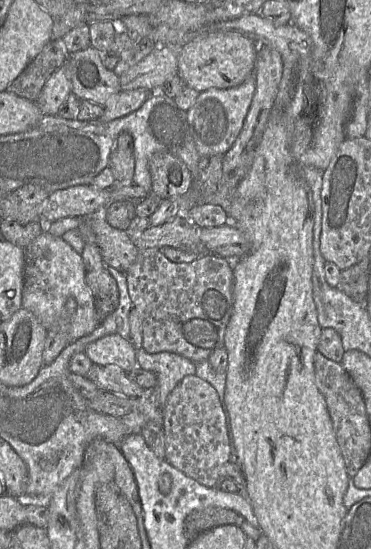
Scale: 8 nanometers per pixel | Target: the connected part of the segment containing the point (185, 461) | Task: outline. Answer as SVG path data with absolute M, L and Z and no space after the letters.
M196 374L185 376L170 392L163 410L166 460L206 487L215 487L220 469L230 460L227 416L214 387Z

